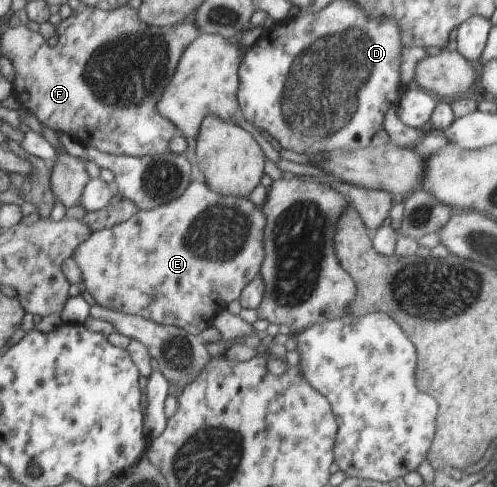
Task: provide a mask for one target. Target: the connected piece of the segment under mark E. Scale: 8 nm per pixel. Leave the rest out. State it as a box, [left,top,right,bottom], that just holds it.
[72,181,266,335]

